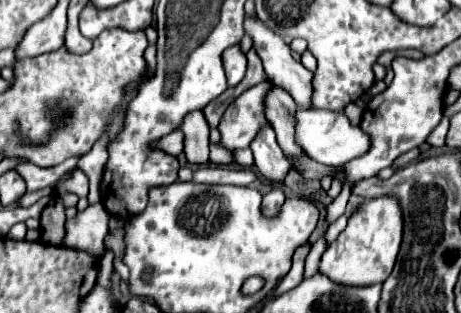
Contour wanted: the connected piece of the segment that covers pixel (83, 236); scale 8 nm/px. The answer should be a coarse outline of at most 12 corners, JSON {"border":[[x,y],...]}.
{"border":[[102,201],[66,221],[62,245],[104,253],[108,219]]}

